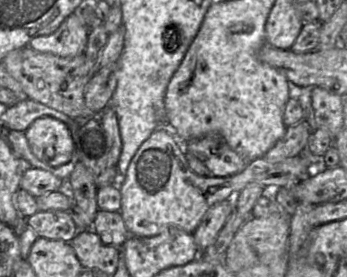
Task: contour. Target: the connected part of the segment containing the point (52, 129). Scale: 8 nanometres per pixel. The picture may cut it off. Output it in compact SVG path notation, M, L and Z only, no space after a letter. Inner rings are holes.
M55 118L36 119L25 131L25 136L33 155L49 166L63 166L72 158L71 132L66 124Z

